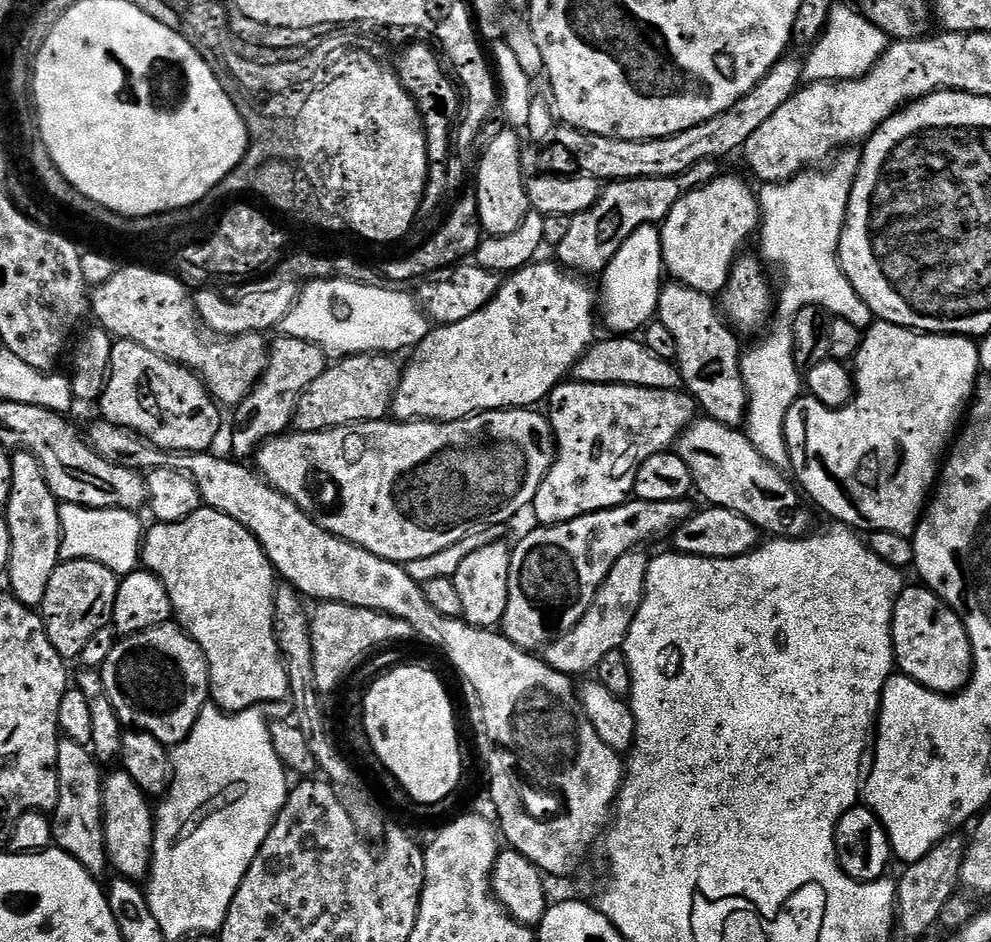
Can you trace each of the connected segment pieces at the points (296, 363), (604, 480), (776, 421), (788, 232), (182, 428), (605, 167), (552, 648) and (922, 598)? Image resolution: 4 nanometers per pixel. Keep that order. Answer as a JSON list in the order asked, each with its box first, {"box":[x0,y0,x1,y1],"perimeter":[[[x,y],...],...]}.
[{"box":[232,335,330,457],"perimeter":[[[281,335],[279,339],[271,341],[268,369],[253,386],[252,393],[238,406],[237,412],[240,413],[236,416],[236,429],[232,432],[233,457],[251,457],[261,444],[267,444],[277,436],[287,433],[293,423],[302,394],[308,389],[310,382],[314,382],[314,378],[324,373],[330,363],[324,349],[317,344],[286,335]]]},{"box":[530,382,698,526],"perimeter":[[[561,382],[557,384],[556,389],[548,396],[546,407],[548,407],[546,409],[548,421],[552,423],[552,433],[556,435],[556,460],[550,466],[542,486],[538,486],[538,494],[534,494],[530,505],[530,512],[536,515],[535,523],[540,526],[570,522],[574,518],[585,516],[591,512],[606,510],[619,504],[628,503],[636,486],[636,475],[640,469],[640,464],[646,462],[646,458],[650,458],[654,454],[669,451],[676,441],[679,440],[681,434],[692,425],[698,416],[696,401],[684,390],[677,390],[675,388],[670,390],[650,390],[649,388],[635,388],[634,386],[594,386],[593,384],[577,384],[575,382]]]},{"box":[740,327,802,466],"perimeter":[[[791,327],[774,328],[763,337],[765,340],[761,344],[756,344],[749,352],[747,349],[743,353],[740,365],[744,385],[748,391],[748,440],[754,442],[758,454],[762,454],[772,464],[784,466],[789,463],[788,443],[784,433],[786,414],[790,414],[790,406],[794,406],[794,402],[802,395],[802,388],[796,385],[799,380],[801,383],[802,376],[794,362],[794,338]]]},{"box":[758,150,874,330],"perimeter":[[[844,150],[835,157],[834,163],[828,166],[833,166],[833,168],[825,167],[823,170],[805,170],[792,180],[783,180],[780,184],[764,184],[761,187],[762,190],[759,189],[758,199],[762,217],[762,227],[758,232],[758,241],[760,240],[761,248],[759,251],[762,253],[763,259],[771,267],[773,264],[780,271],[780,284],[778,280],[778,316],[781,316],[784,322],[791,322],[798,314],[798,310],[802,310],[808,304],[819,304],[828,310],[833,310],[832,308],[848,308],[846,319],[854,322],[854,326],[859,328],[867,330],[874,323],[870,306],[866,306],[866,302],[862,302],[858,290],[854,290],[854,286],[850,286],[850,278],[846,278],[839,258],[844,219],[848,213],[852,187],[860,169],[860,157],[861,153],[859,151]]]},{"box":[98,340,221,452],"perimeter":[[[116,340],[113,343],[108,370],[108,381],[104,383],[104,393],[98,401],[99,415],[103,419],[137,432],[165,452],[207,452],[213,447],[211,444],[220,432],[221,409],[196,373],[129,340]]]},{"box":[551,54,804,182],"perimeter":[[[785,54],[756,83],[754,90],[738,98],[738,102],[734,102],[730,110],[706,122],[698,122],[698,126],[690,126],[690,130],[682,130],[673,136],[653,140],[619,140],[590,134],[577,128],[557,126],[552,132],[551,143],[565,148],[583,175],[593,176],[601,182],[670,178],[690,170],[698,162],[723,161],[723,156],[728,156],[731,152],[739,153],[744,143],[754,135],[754,130],[759,130],[781,106],[786,106],[786,102],[790,102],[795,92],[800,91],[804,80],[804,60],[792,55]]]},{"box":[543,550,649,678],"perimeter":[[[633,550],[622,554],[622,558],[614,562],[606,582],[598,590],[590,610],[586,610],[578,626],[574,626],[567,634],[553,640],[547,648],[543,649],[544,663],[562,674],[580,678],[585,674],[595,673],[602,658],[606,658],[610,650],[623,649],[624,639],[628,636],[630,626],[638,614],[638,606],[642,606],[649,559],[649,553],[644,553],[644,550]]]},{"box":[892,587,972,694],"perimeter":[[[905,587],[896,597],[892,611],[892,650],[903,675],[917,680],[931,692],[955,694],[972,679],[972,643],[960,616],[931,588]]]}]

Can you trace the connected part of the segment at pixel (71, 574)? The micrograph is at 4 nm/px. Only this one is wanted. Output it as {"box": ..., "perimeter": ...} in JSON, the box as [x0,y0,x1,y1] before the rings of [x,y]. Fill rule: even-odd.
{"box":[42,560,118,662],"perimeter":[[[66,560],[50,574],[42,615],[50,642],[65,662],[79,658],[89,638],[96,631],[109,627],[117,594],[118,578],[106,566],[93,560]]]}

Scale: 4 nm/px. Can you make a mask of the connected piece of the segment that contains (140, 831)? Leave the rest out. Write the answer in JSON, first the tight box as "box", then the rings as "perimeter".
{"box":[103,770,156,881],"perimeter":[[[117,770],[103,777],[104,781],[104,837],[108,846],[108,859],[113,869],[117,868],[119,875],[126,880],[143,881],[152,871],[152,847],[154,846],[154,834],[156,833],[156,818],[154,808],[149,797],[130,778],[130,774],[123,770]]]}

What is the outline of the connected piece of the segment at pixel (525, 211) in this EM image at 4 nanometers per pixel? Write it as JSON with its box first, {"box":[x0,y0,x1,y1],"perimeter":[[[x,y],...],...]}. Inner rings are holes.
{"box":[474,126,530,237],"perimeter":[[[504,126],[504,129],[485,146],[484,153],[480,156],[474,191],[478,202],[480,227],[485,237],[514,234],[514,230],[518,230],[518,226],[522,226],[522,222],[528,217],[530,205],[526,177],[520,161],[520,136],[519,131]]]}

